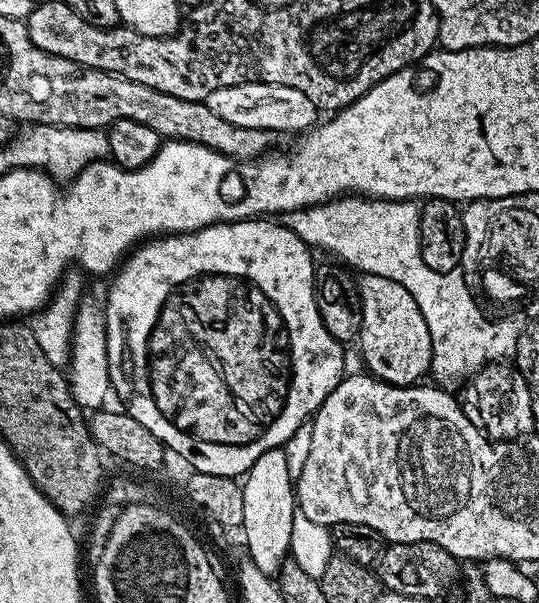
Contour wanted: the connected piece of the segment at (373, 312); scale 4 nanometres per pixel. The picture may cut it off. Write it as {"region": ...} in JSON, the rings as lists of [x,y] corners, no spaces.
{"region":[[[364,274],[359,279],[358,289],[360,292],[360,302],[362,303],[362,328],[358,339],[360,354],[364,357],[367,373],[372,377],[380,379],[381,382],[388,382],[392,386],[414,386],[421,381],[423,374],[427,375],[432,368],[432,341],[430,340],[430,328],[426,328],[426,320],[422,320],[422,312],[398,284],[398,280],[390,280],[386,276],[377,274]]]}

